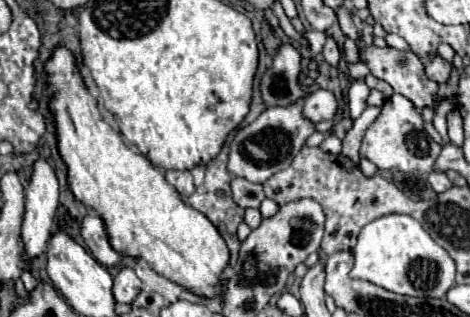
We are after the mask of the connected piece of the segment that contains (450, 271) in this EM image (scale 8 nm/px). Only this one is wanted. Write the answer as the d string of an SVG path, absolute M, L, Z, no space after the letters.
M388 214L366 224L358 242L352 248L354 266L350 270L352 278L368 280L376 286L382 286L390 292L418 298L444 298L444 294L454 284L454 260L450 260L448 252L434 244L430 234L406 214Z

